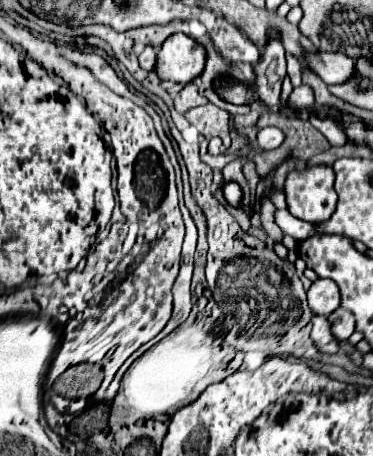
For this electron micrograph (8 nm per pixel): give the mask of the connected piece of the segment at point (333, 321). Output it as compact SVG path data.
M338 308L334 310L330 316L328 316L328 322L332 326L332 334L338 338L338 340L348 340L350 334L354 332L354 314L344 310L344 308Z

